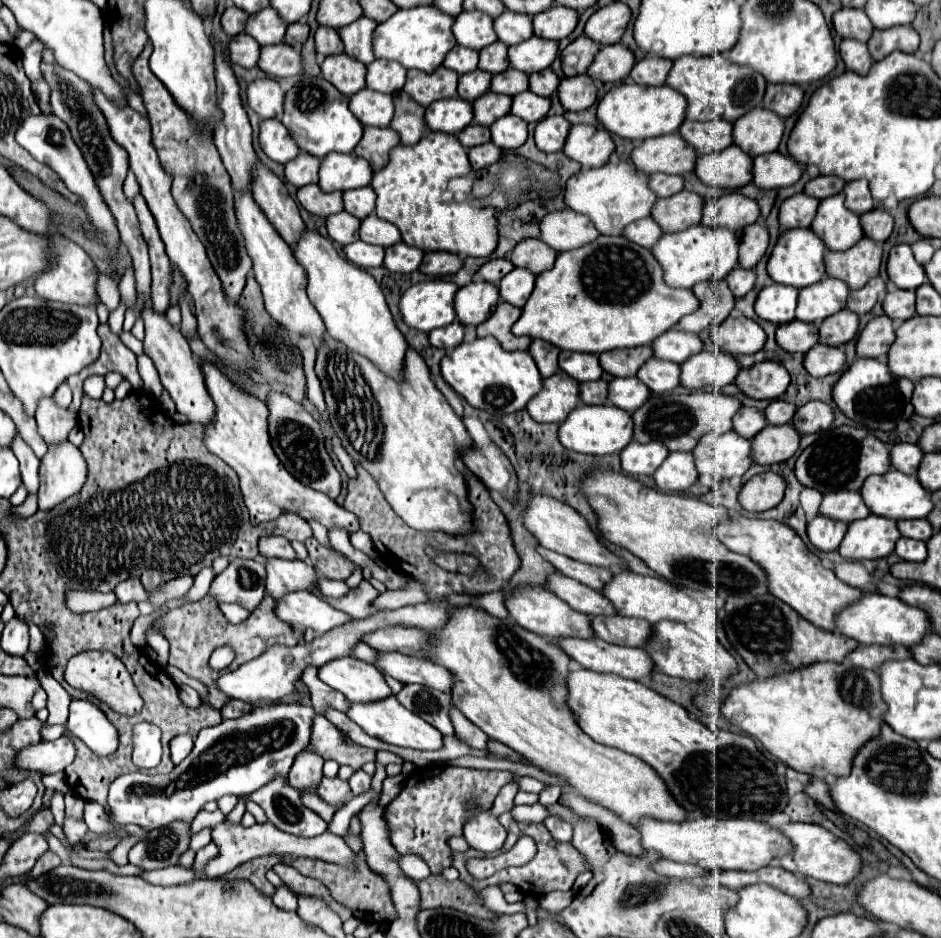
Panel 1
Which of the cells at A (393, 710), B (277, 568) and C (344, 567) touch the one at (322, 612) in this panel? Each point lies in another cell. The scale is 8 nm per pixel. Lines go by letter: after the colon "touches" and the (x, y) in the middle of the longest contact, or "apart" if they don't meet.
A: apart
B: touches (290, 591)
C: apart

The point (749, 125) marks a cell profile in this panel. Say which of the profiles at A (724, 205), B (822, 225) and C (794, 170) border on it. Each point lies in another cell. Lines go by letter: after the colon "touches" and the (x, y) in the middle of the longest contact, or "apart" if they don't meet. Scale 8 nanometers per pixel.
A: apart
B: apart
C: touches (764, 153)

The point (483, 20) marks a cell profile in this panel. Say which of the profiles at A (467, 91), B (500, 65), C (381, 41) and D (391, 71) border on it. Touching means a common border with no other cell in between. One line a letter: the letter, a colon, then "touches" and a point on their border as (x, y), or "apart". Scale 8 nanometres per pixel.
A: apart
B: touches (487, 45)
C: touches (453, 32)
D: apart

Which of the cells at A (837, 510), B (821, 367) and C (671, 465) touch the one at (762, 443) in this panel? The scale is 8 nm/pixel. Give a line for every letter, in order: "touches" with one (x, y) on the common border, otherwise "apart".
A: apart
B: apart
C: apart

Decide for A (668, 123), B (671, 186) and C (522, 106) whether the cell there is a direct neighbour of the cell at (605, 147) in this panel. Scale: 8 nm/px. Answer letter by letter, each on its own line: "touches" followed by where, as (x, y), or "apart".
A: touches (606, 129)
B: apart
C: apart

